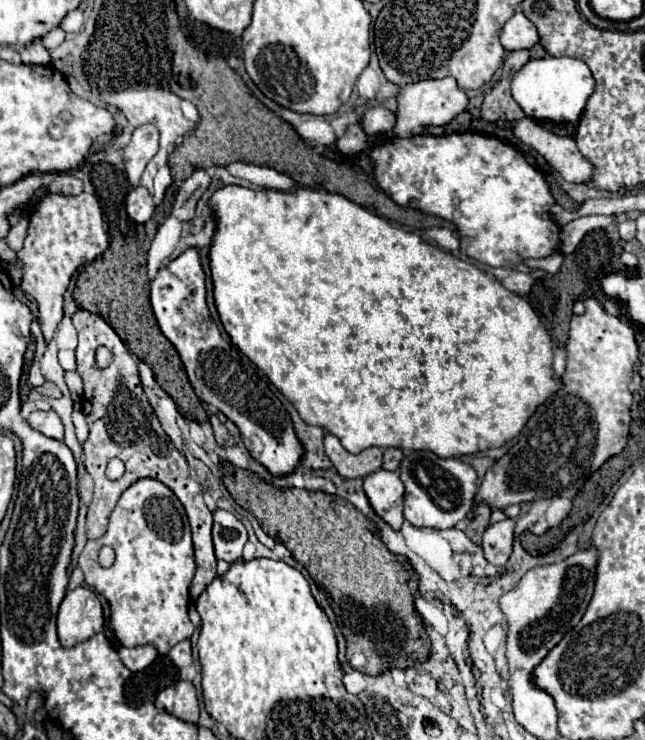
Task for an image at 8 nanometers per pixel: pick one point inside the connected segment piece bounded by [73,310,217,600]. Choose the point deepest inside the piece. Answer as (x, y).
(121, 423)

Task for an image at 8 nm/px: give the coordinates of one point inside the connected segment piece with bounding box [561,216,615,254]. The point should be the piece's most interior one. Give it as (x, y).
(572, 234)

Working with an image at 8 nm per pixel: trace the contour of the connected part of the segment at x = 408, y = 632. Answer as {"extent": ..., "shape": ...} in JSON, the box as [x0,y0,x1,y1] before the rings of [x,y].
{"extent":[223,464,431,676],"shape":[[[223,464],[223,484],[233,496],[233,500],[247,508],[263,526],[263,530],[279,538],[281,544],[289,548],[293,558],[307,568],[311,578],[321,584],[321,588],[331,598],[333,612],[337,614],[337,624],[347,640],[347,658],[353,664],[355,658],[359,658],[365,664],[353,664],[355,670],[369,676],[379,676],[389,672],[391,668],[407,670],[413,668],[419,660],[429,660],[431,656],[431,644],[425,626],[421,624],[421,618],[415,614],[415,598],[419,588],[419,576],[409,564],[409,560],[401,554],[393,554],[385,542],[377,534],[377,526],[363,516],[351,502],[343,502],[339,496],[331,496],[325,492],[303,492],[297,488],[291,488],[287,492],[281,492],[263,480],[259,480],[249,470],[239,470],[237,466]]]}

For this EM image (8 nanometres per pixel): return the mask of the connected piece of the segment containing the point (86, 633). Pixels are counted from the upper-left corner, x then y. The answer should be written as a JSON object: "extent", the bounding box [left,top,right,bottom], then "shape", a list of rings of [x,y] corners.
{"extent":[57,586,103,648],"shape":[[[77,586],[65,596],[57,614],[59,642],[65,648],[73,648],[75,644],[99,634],[103,624],[103,610],[95,592]]]}

